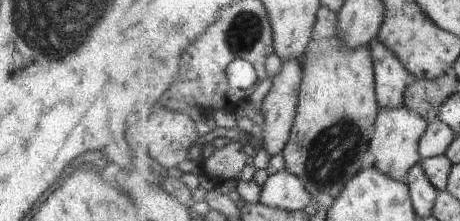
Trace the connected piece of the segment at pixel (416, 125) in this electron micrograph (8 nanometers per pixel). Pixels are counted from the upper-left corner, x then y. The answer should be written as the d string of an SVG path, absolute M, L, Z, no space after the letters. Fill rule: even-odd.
M406 104L402 108L381 108L379 120L376 122L376 135L372 142L372 150L376 154L376 168L394 176L396 180L405 180L416 164L423 162L420 154L420 142L427 135L430 122L420 112L414 112Z

